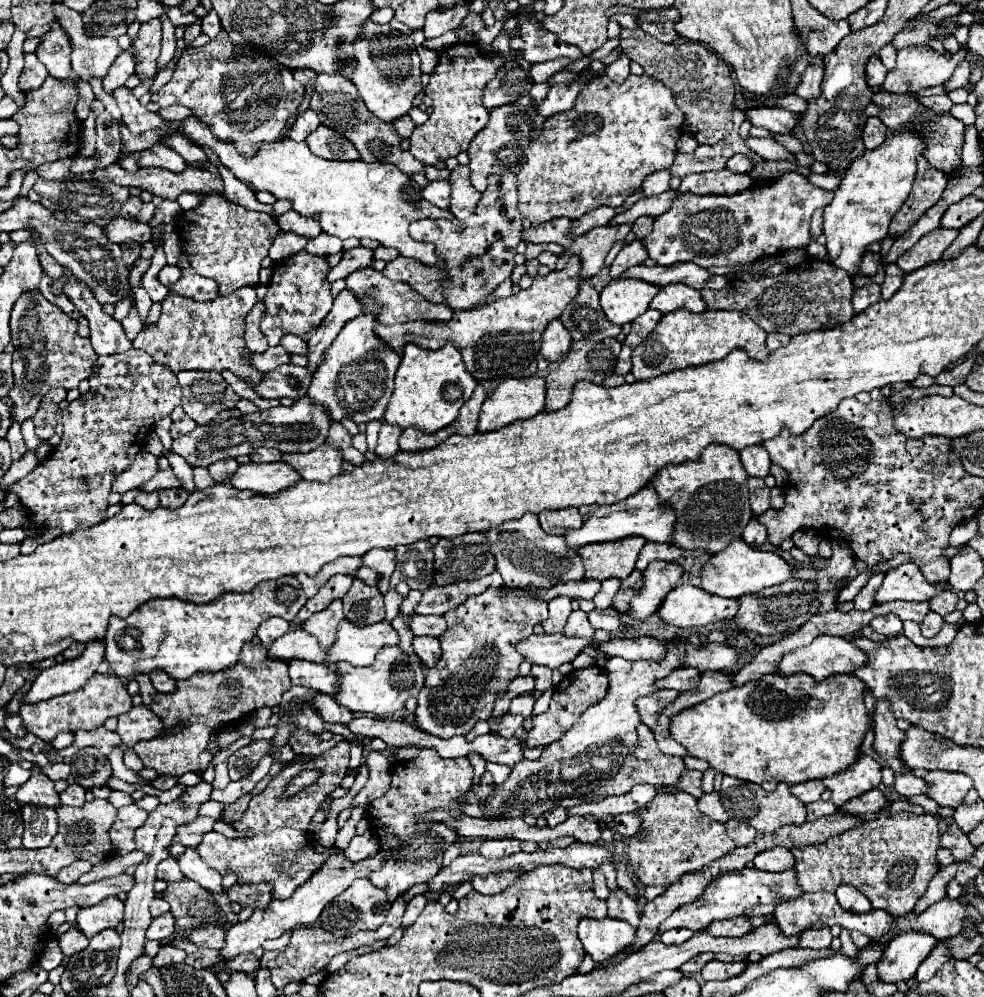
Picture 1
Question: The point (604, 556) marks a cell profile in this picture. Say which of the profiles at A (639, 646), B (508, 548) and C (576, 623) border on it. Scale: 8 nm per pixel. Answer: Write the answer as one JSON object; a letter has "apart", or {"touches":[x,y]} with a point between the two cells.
{"A":"apart","B":{"touches":[580,556]},"C":"apart"}

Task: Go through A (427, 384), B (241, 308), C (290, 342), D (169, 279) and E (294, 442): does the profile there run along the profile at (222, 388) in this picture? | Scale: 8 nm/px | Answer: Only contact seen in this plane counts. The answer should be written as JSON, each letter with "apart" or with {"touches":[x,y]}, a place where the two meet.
{"A":"apart","B":{"touches":[198,369]},"C":"apart","D":"apart","E":{"touches":[215,416]}}

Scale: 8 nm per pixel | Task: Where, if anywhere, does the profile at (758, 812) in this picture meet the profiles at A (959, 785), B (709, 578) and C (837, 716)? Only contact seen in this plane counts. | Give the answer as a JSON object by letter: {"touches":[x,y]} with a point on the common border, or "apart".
{"A":"apart","B":"apart","C":{"touches":[758,783]}}

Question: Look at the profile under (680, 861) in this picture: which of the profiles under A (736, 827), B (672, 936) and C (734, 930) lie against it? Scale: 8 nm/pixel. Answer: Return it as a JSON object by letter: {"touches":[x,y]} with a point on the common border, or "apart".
{"A":{"touches":[729,836]},"B":"apart","C":"apart"}

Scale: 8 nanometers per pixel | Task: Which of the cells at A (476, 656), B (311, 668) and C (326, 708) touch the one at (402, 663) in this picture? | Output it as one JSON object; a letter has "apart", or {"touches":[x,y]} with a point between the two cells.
{"A":{"touches":[422,687]},"B":{"touches":[337,679]},"C":{"touches":[341,705]}}

